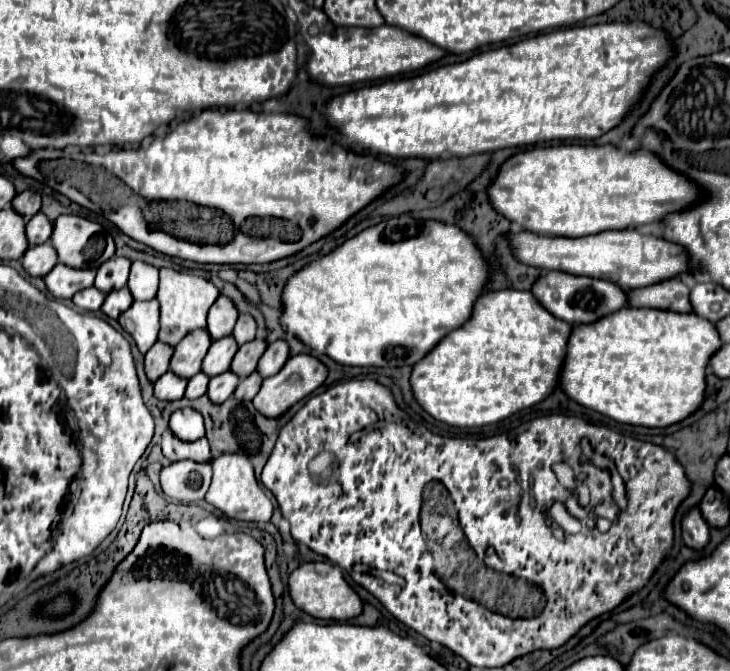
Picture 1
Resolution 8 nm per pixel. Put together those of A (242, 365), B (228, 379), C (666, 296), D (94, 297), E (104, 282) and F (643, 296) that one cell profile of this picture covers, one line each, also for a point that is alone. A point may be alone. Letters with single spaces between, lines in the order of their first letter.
A
B
C F
D
E

